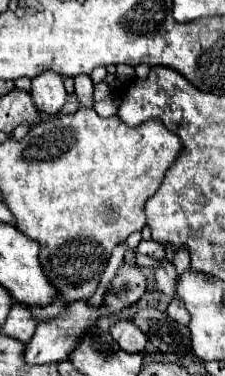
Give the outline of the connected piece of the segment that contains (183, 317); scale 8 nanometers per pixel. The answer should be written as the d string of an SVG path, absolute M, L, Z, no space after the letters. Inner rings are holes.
M177 297L169 303L169 307L167 307L167 315L169 315L173 321L181 323L181 325L189 325L189 313L187 313L183 301L177 299Z

